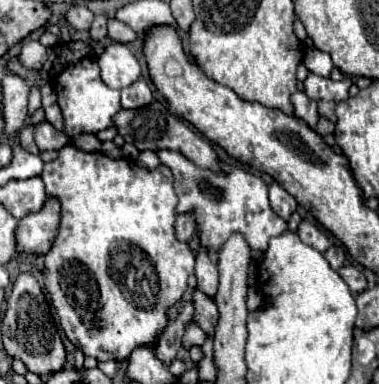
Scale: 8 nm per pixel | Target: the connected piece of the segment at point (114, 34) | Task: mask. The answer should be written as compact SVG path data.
M111 18L109 20L109 38L113 42L127 44L127 42L133 42L137 38L137 34L129 26L125 26L125 22L117 22L115 18Z

